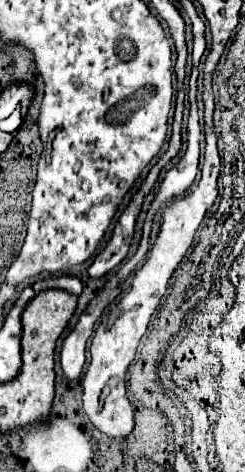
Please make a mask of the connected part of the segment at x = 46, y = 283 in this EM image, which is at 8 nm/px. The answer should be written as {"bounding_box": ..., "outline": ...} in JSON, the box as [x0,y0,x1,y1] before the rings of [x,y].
{"bounding_box":[32,276,82,296],"outline":[[[58,276],[58,278],[46,278],[40,280],[32,286],[36,292],[44,292],[48,288],[56,288],[56,290],[64,290],[68,294],[80,296],[82,294],[82,282],[76,276]]]}

